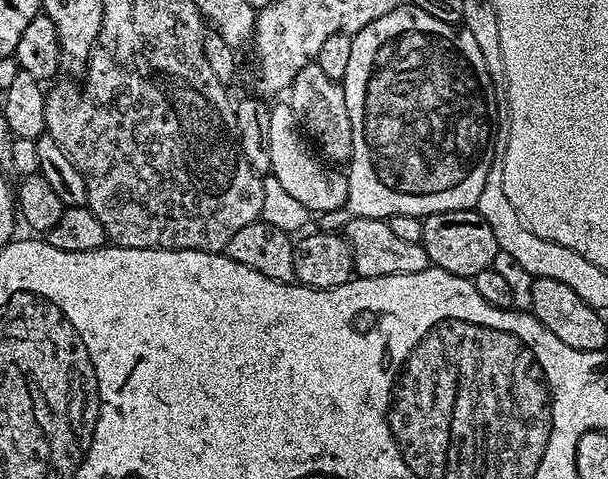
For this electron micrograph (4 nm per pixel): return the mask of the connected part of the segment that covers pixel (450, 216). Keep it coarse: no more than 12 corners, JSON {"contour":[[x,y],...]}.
{"contour":[[476,209],[423,218],[430,265],[472,280],[501,254]]}

